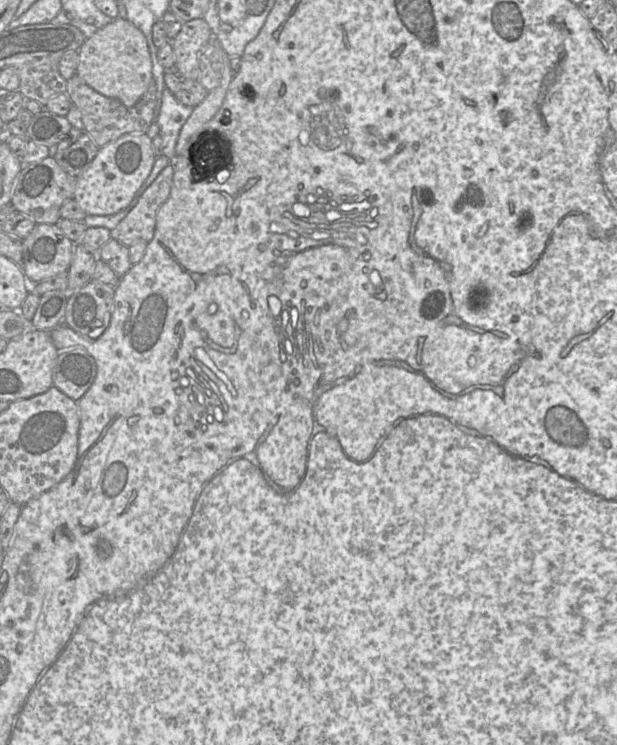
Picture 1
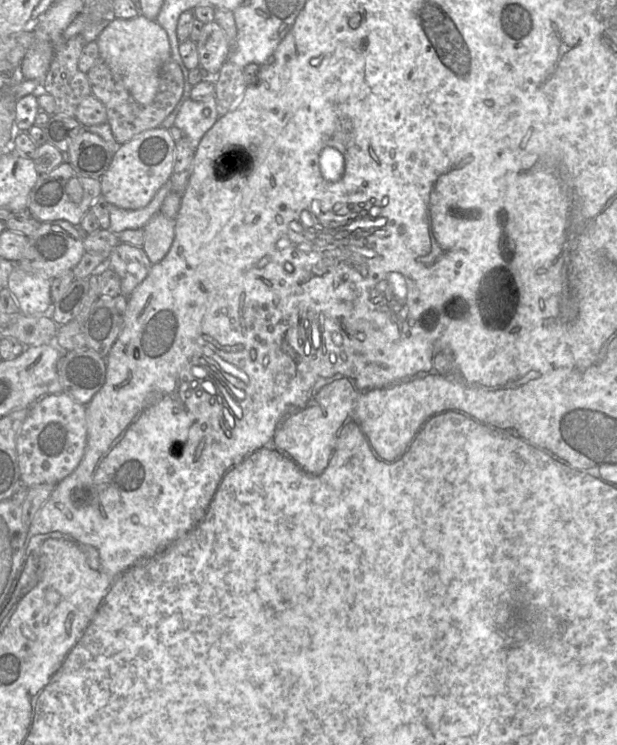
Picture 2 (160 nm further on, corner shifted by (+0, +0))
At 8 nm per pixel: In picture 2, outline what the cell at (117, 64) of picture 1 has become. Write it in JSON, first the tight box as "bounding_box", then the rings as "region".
{"bounding_box":[96,14,171,105],"region":[[[140,14],[131,19],[111,19],[96,42],[100,58],[120,79],[132,97],[142,105],[151,103],[159,85],[159,70],[171,58],[167,32],[156,21]]]}

